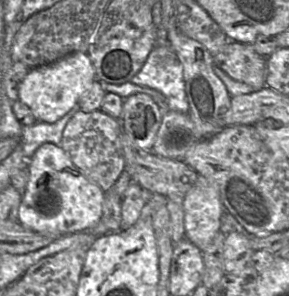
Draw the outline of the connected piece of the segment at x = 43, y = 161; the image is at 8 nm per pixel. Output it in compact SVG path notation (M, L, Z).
M42 144L27 161L27 171L28 182L18 209L18 222L25 229L58 239L101 222L105 192L81 173L60 146Z

